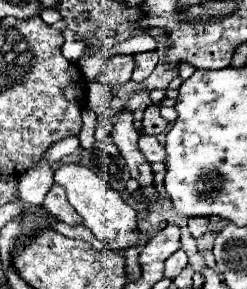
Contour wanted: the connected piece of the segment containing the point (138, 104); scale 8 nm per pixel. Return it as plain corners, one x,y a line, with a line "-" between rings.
138,92
138,94
134,94
126,104
128,104
128,108
132,108
132,114
134,114
134,120
136,120
136,128
138,128
138,132
140,132
140,116
142,116
144,108
146,108
148,104
152,104
150,98
148,98
148,92

